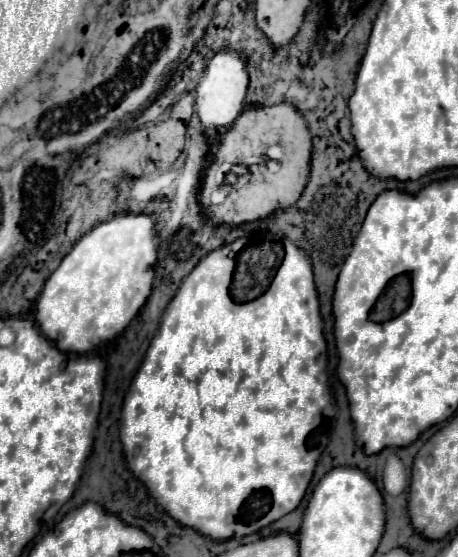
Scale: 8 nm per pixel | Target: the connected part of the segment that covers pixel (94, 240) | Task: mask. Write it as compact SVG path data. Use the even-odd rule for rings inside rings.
M116 215L116 217L112 217L110 221L100 223L98 227L94 227L88 235L84 235L84 237L72 247L72 251L62 259L62 263L58 265L58 269L48 277L48 281L46 281L46 285L44 285L44 289L42 289L40 297L38 297L36 311L34 311L34 323L36 323L36 327L38 327L40 333L42 333L46 339L50 339L62 353L86 355L86 353L90 353L90 351L96 351L96 349L108 345L118 333L122 333L122 331L128 327L128 323L138 315L140 307L146 303L146 299L148 299L148 295L150 295L150 291L152 291L152 279L154 279L152 267L154 267L154 261L156 261L156 237L154 237L154 219L152 219L150 215Z

